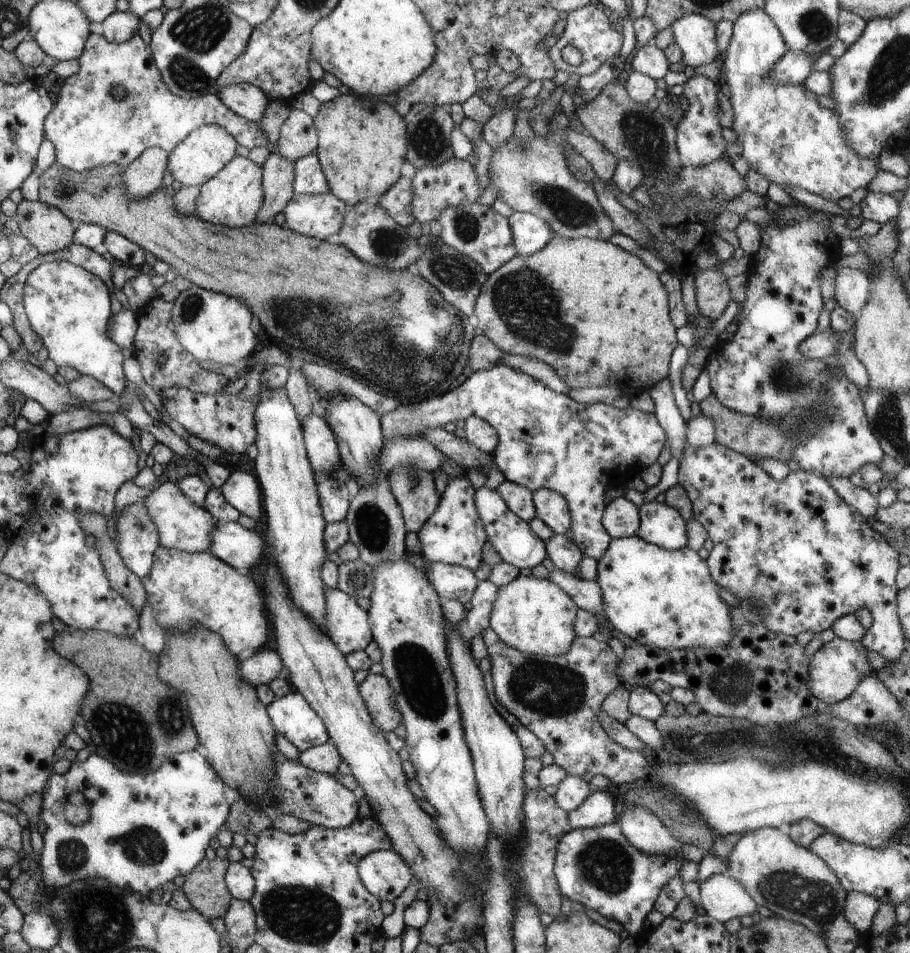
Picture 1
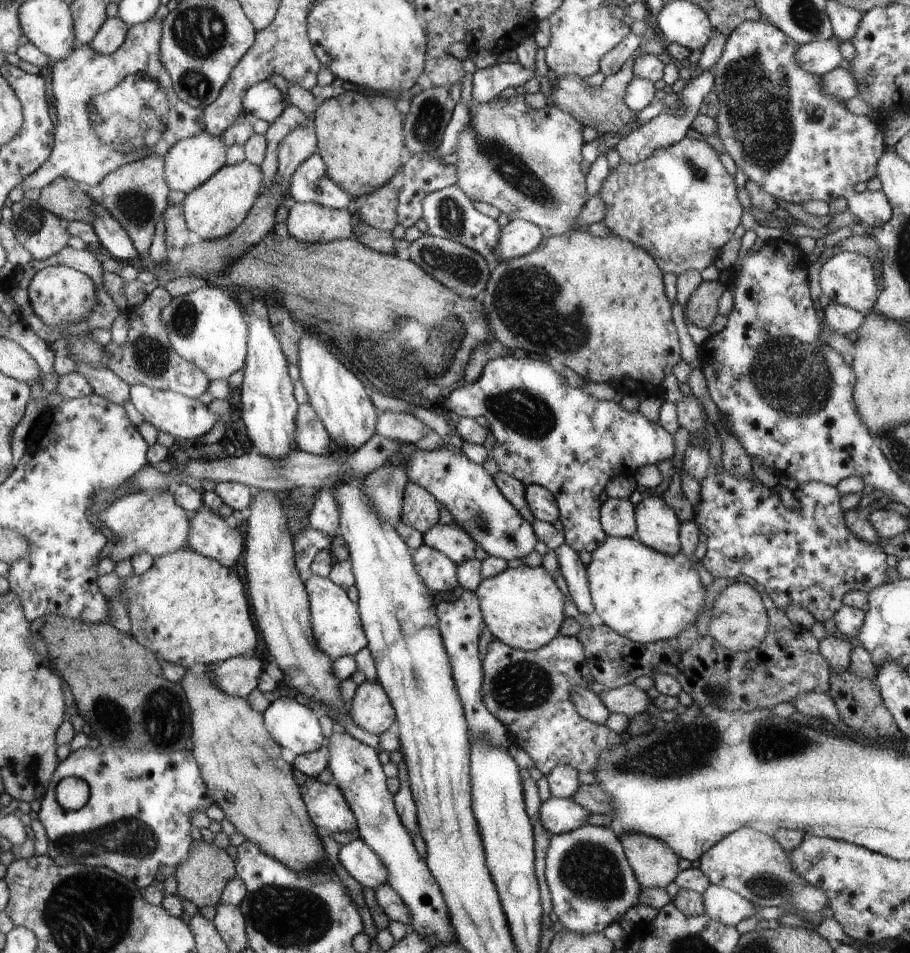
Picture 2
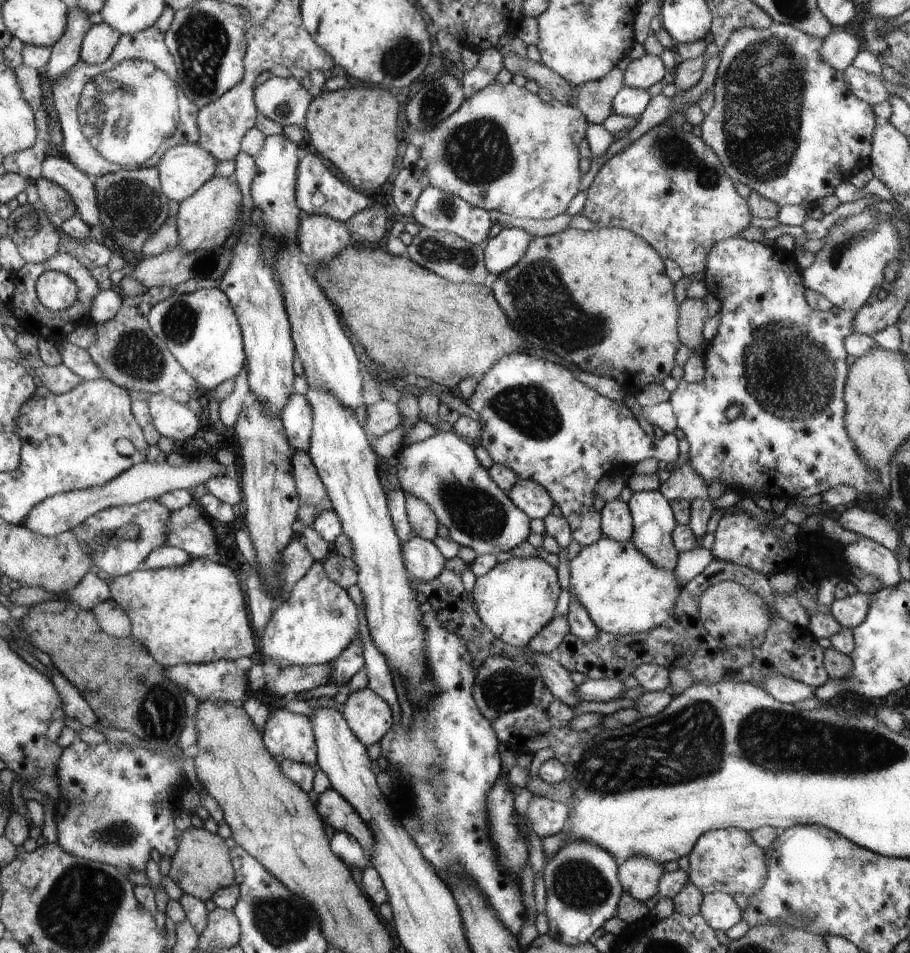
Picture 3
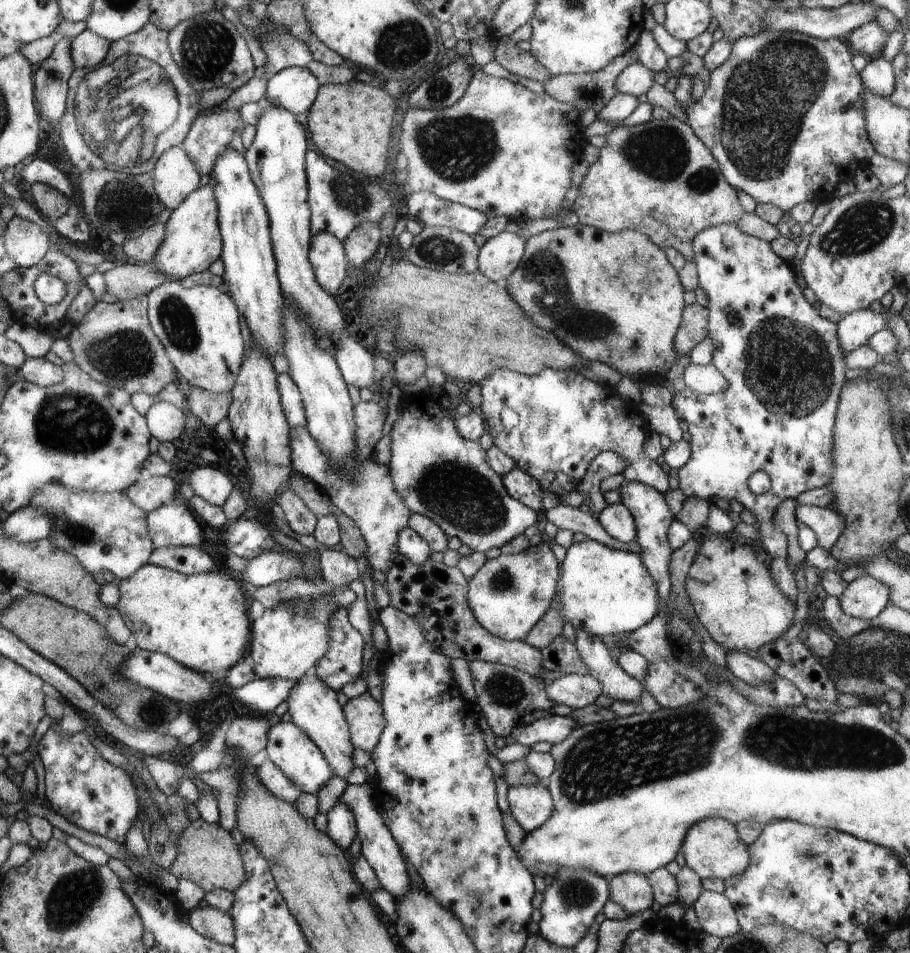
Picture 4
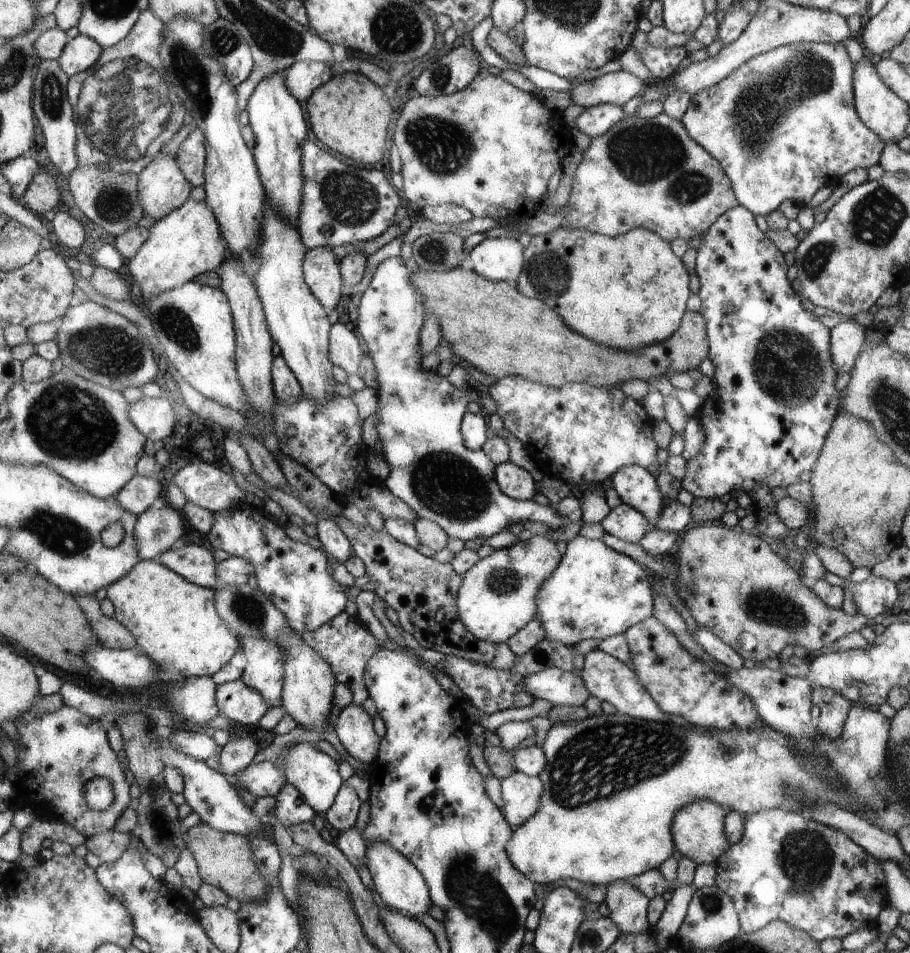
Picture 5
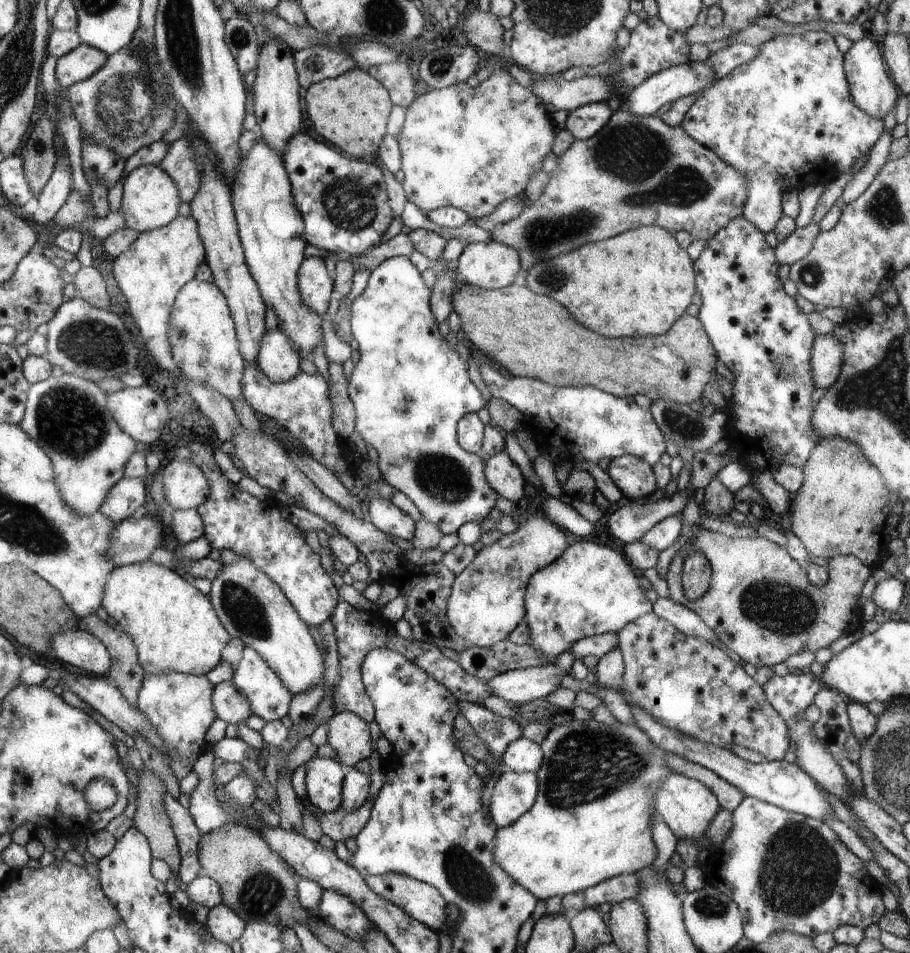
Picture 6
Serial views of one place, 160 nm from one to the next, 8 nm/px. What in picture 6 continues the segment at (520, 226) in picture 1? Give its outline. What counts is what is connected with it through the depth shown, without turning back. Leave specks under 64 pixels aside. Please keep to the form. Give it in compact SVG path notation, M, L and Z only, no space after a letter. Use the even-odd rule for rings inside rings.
M478 241L468 243L458 260L455 278L457 282L466 283L483 289L499 289L507 287L514 282L516 274L522 274L522 260L520 252L515 251L510 245L505 245L500 241Z

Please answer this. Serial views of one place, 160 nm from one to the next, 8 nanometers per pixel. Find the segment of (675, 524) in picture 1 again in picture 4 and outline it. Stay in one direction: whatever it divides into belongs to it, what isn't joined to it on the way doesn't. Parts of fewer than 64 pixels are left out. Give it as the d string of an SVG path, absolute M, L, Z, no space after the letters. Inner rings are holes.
M624 482L618 489L621 492L622 502L627 505L634 514L635 525L638 529L638 536L635 538L641 548L644 564L647 565L648 572L657 582L657 588L660 592L660 611L669 599L669 592L673 588L671 584L671 557L673 548L669 545L668 532L676 516L672 512L671 505L667 503L664 493L658 492L655 488L645 484Z

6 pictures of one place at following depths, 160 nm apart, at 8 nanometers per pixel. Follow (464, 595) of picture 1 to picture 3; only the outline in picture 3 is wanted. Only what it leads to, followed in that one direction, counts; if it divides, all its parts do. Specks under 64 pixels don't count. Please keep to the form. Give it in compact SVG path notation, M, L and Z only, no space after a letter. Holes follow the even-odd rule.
M416 536L404 542L402 547L404 562L412 578L429 583L445 569L447 558L431 540Z

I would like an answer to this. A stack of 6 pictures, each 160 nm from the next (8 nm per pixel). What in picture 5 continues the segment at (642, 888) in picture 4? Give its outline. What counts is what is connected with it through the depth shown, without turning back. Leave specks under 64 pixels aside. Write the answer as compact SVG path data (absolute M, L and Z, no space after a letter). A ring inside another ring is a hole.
M630 879L615 880L607 884L604 902L610 910L609 917L622 933L641 933L650 929L646 918L648 897L638 890Z

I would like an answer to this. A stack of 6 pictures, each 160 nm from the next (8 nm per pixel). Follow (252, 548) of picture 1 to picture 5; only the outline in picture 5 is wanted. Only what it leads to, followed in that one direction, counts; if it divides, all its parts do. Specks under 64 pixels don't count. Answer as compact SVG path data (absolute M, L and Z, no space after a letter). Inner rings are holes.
M164 503L137 516L135 536L141 560L155 559L172 549L186 534L185 518L181 511Z

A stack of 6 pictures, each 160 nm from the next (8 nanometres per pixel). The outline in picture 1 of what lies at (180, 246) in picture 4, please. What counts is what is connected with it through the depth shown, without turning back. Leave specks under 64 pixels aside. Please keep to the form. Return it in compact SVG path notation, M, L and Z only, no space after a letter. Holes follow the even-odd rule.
M248 157L231 160L218 175L199 186L196 216L215 225L245 227L256 222L260 210L264 208L263 169Z

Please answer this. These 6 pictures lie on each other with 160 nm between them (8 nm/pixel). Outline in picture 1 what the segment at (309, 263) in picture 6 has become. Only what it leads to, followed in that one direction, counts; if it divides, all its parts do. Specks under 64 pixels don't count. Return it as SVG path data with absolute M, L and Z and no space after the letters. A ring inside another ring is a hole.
M295 193L283 210L284 226L307 237L328 240L342 228L348 210L350 206L332 193Z

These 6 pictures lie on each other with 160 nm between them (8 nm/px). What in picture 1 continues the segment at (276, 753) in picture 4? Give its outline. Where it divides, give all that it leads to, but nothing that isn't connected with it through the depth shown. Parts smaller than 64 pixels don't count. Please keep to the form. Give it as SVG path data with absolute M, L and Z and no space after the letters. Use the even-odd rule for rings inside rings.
M296 690L268 705L275 729L301 753L330 740L330 732L322 717L307 698Z

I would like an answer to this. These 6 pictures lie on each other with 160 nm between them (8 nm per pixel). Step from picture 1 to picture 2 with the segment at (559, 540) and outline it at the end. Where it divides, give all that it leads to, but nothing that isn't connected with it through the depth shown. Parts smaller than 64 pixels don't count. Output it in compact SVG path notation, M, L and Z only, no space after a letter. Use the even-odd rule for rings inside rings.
M566 543L556 548L554 554L556 554L556 564L560 574L568 585L572 602L576 604L578 612L590 617L595 611L595 606L588 588L587 566L581 562L579 554Z

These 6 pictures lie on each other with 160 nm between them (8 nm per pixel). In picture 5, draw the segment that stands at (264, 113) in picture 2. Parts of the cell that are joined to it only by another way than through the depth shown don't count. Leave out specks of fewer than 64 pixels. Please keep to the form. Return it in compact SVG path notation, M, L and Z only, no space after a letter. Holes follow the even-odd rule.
M298 61L282 72L291 93L302 103L312 96L313 90L327 83L333 76L332 69L324 63Z

